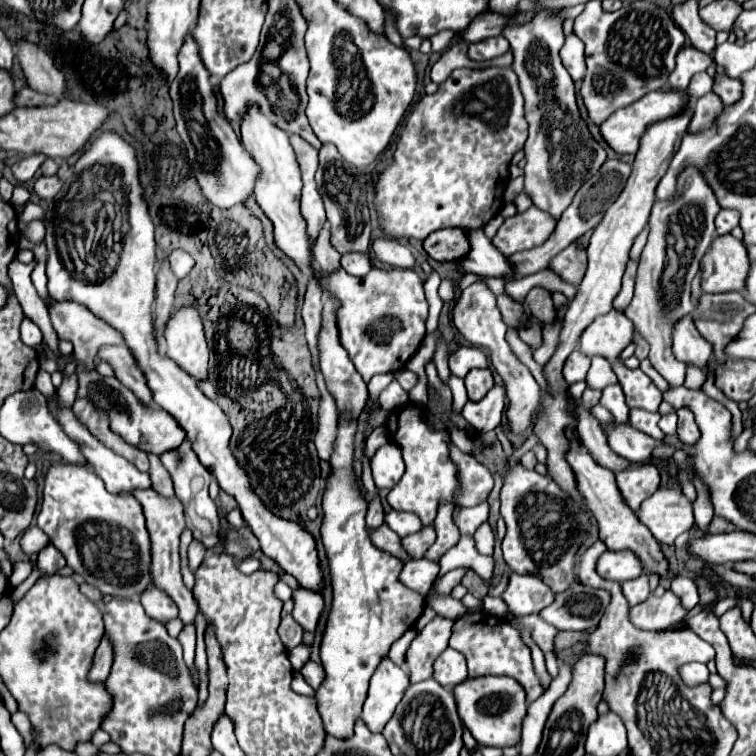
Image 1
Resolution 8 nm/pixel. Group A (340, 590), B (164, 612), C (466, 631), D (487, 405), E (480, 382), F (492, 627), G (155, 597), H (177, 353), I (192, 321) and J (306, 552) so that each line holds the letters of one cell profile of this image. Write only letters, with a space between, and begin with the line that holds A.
A
B G
C F
D
E
H I
J

